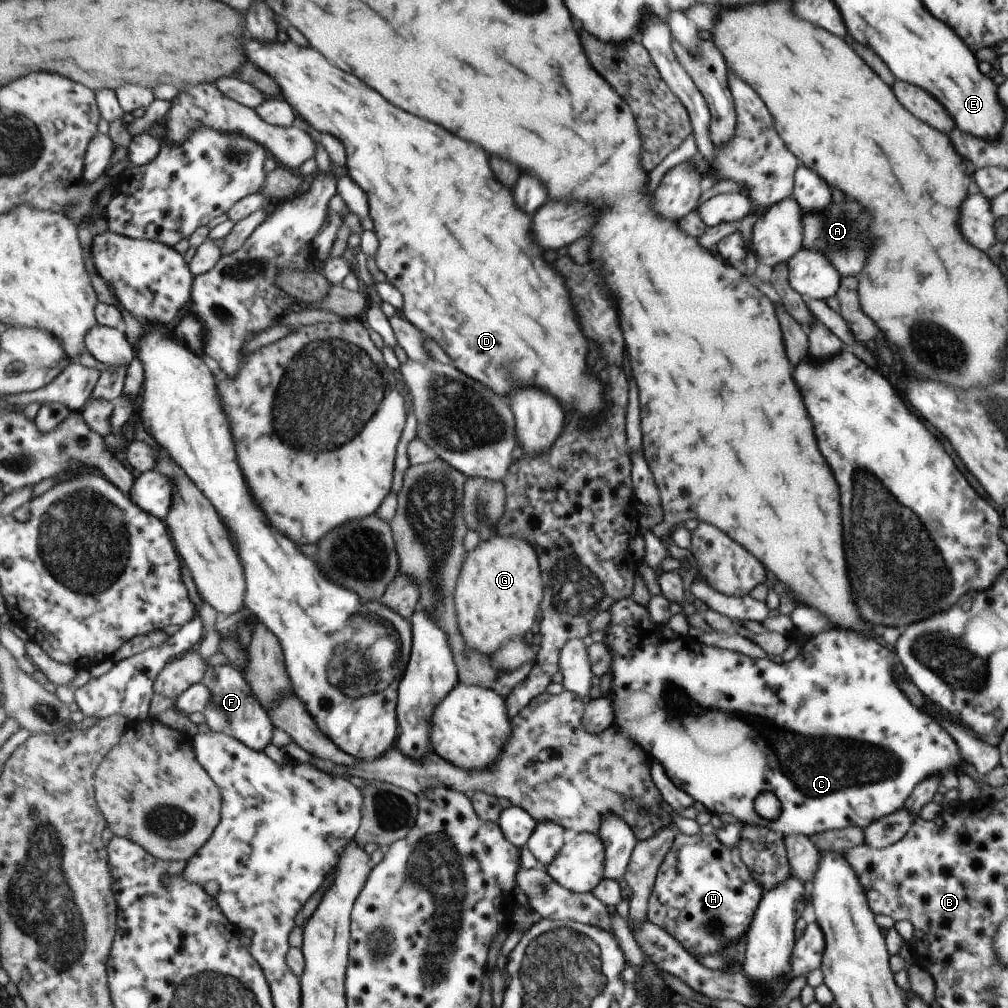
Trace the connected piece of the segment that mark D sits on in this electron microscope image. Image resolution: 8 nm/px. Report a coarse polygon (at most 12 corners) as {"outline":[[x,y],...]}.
{"outline":[[243,40],[365,192],[458,371],[595,414],[565,286],[483,150],[321,52]]}

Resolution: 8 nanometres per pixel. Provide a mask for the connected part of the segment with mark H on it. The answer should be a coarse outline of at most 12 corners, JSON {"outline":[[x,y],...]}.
{"outline":[[677,832],[646,918],[699,958],[742,940],[760,883],[736,847]]}

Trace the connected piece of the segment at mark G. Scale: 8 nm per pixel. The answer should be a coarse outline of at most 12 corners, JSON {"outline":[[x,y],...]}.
{"outline":[[497,534],[453,589],[464,646],[491,657],[535,620],[535,548]]}

